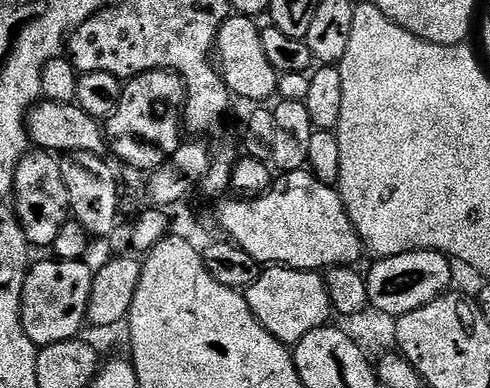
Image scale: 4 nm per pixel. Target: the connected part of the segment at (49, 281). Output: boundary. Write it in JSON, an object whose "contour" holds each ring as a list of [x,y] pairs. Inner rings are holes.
{"contour":[[[47,258],[31,265],[24,274],[24,285],[20,295],[20,321],[24,327],[24,333],[37,346],[53,344],[54,342],[66,342],[75,340],[86,328],[88,318],[88,295],[92,289],[93,269],[87,268],[84,260],[58,260]]]}

